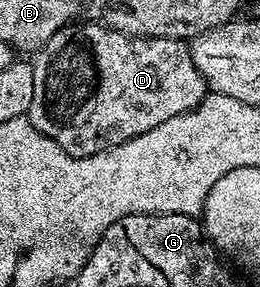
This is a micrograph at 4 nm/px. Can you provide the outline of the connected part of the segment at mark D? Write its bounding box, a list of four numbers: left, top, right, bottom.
[26,24,208,158]

